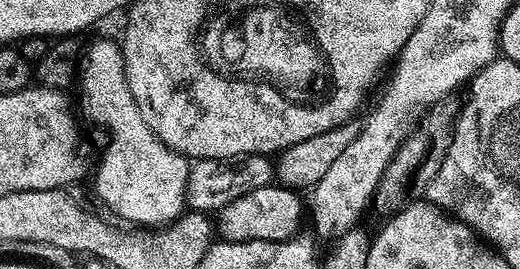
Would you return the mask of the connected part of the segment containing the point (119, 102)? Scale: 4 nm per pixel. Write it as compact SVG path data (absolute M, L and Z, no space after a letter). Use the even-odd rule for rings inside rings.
M96 42L87 47L82 58L82 69L78 74L80 86L80 102L92 122L98 122L112 133L112 139L104 150L104 159L96 170L96 194L117 214L117 219L128 224L139 224L144 228L159 228L169 222L176 221L185 213L184 188L188 183L189 159L182 154L175 154L142 120L142 112L138 112L138 104L134 104L134 96L128 87L124 75L124 51L112 42Z

